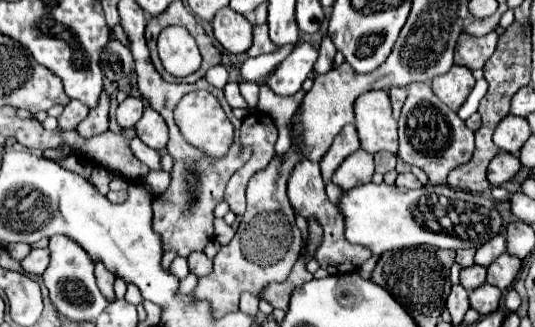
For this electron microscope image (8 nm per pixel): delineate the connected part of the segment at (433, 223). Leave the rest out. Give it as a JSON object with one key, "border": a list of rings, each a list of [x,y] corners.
{"border":[[[366,183],[346,191],[338,209],[346,221],[346,239],[368,247],[374,255],[416,245],[432,245],[440,249],[478,249],[504,231],[502,215],[490,197],[454,191],[448,185],[430,183],[420,189],[404,189],[386,183]]]}

